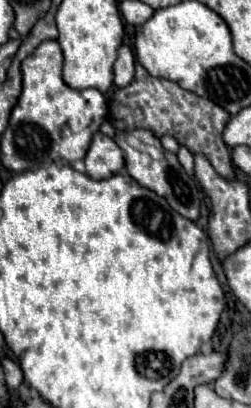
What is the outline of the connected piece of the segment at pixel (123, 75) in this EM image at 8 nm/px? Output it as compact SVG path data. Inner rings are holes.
M121 46L119 48L119 58L115 60L115 66L113 66L113 74L115 74L113 84L117 88L127 86L133 80L133 74L135 74L135 68L133 66L135 66L135 58L133 58L131 48Z

